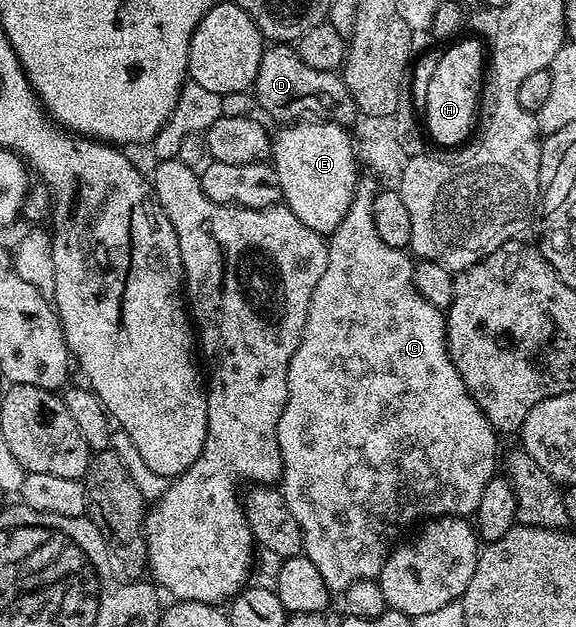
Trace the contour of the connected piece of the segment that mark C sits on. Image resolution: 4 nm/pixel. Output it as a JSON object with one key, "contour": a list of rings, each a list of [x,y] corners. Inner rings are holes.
{"contour":[[[361,177],[356,183],[356,195],[350,204],[350,212],[346,212],[342,224],[338,224],[338,228],[327,239],[326,272],[322,272],[322,280],[318,280],[314,296],[310,296],[310,312],[306,312],[306,328],[302,332],[298,352],[294,352],[288,365],[288,399],[278,420],[278,448],[282,452],[284,465],[282,493],[290,512],[294,512],[294,520],[298,520],[302,528],[304,537],[302,553],[310,560],[310,564],[314,564],[314,568],[318,568],[330,592],[336,590],[345,592],[356,581],[379,579],[394,543],[401,537],[399,534],[403,526],[415,527],[421,520],[434,518],[475,515],[478,503],[482,501],[482,488],[486,488],[486,484],[490,484],[490,480],[498,474],[496,470],[498,434],[470,396],[462,376],[458,376],[458,368],[454,368],[452,358],[448,354],[446,337],[448,323],[445,311],[430,304],[430,300],[426,300],[418,292],[418,288],[414,288],[413,255],[407,249],[390,248],[390,244],[385,244],[374,229],[374,200],[377,193],[376,178]]]}

